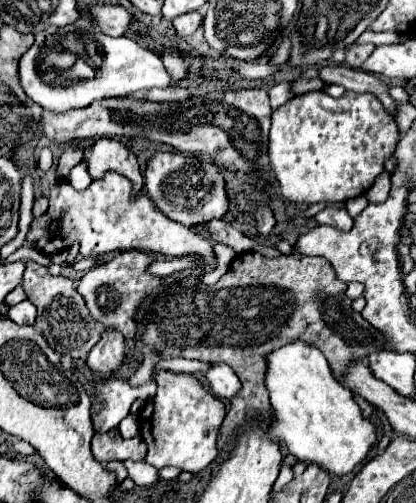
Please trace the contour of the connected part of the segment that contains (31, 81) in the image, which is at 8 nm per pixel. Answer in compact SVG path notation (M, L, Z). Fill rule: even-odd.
M71 24L65 28L47 28L45 32L39 32L35 36L35 44L23 54L21 62L19 62L19 76L21 76L21 86L25 90L25 94L37 102L43 110L49 112L65 112L71 108L85 108L95 100L103 100L103 98L117 98L117 96L131 96L139 90L151 90L151 88L181 88L187 86L187 78L185 80L173 80L173 76L167 72L167 68L163 66L163 60L159 54L139 46L135 40L127 38L127 36L119 36L119 38L111 38L87 24ZM65 34L75 34L77 38L85 40L91 38L95 40L97 48L99 48L99 56L101 62L95 64L95 76L93 78L71 78L67 70L55 68L55 66L41 66L41 54L43 54L43 44L49 36L65 36Z

